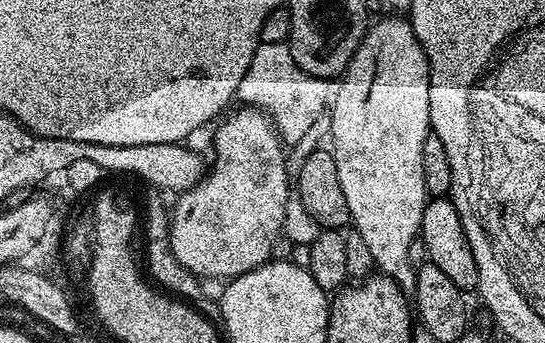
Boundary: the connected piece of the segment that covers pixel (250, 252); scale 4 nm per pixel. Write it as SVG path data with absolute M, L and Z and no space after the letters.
M244 105L238 109L232 109L214 127L215 163L212 166L210 163L209 169L195 187L178 195L176 202L179 203L170 211L173 256L177 256L186 270L203 280L230 280L272 261L273 246L283 233L285 208L293 190L292 183L291 186L287 183L287 162L283 159L285 146L274 123L267 114L254 106Z

